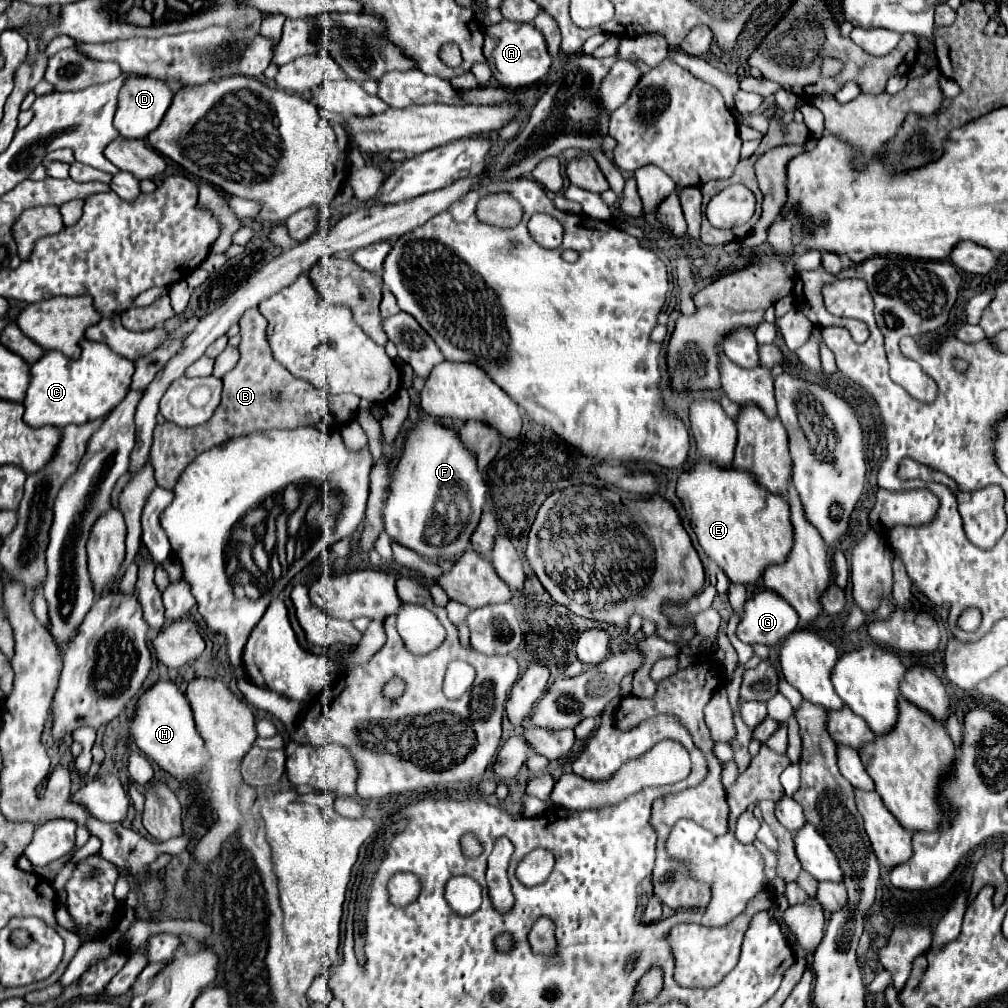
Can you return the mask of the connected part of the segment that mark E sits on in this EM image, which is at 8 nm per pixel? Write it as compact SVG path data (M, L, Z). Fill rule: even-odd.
M696 461L678 477L676 495L686 509L700 547L732 583L756 583L768 565L786 559L792 547L790 507L782 495L760 489L752 473Z

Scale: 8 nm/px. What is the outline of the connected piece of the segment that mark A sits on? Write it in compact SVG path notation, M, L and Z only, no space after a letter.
M502 21L498 25L490 25L484 31L484 57L492 69L494 79L498 85L504 89L518 89L536 83L542 79L552 63L552 57L546 51L546 41L542 33L534 25L524 25L524 23L514 23L514 21Z

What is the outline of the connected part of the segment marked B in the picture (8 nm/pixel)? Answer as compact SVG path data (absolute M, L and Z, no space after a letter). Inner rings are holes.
M248 309L248 313L244 313L244 317L240 317L238 321L240 325L240 359L236 363L236 367L232 371L228 371L224 377L222 377L222 401L220 405L216 407L216 413L212 415L212 419L204 425L196 425L196 427L180 427L176 423L162 423L162 425L156 425L154 429L154 445L152 445L152 467L154 467L154 479L160 487L164 489L172 489L174 483L178 481L180 473L194 461L194 457L198 457L202 451L208 451L210 447L214 445L220 445L232 437L240 437L240 435L248 435L248 433L254 433L254 431L268 431L268 429L294 429L294 427L300 427L300 425L314 425L318 429L322 429L324 433L332 433L336 431L336 425L334 423L334 415L330 413L328 409L328 397L324 391L316 389L314 385L306 383L304 379L296 379L292 377L292 373L288 373L288 369L284 369L284 365L280 365L274 357L272 357L272 349L268 345L268 339L266 339L266 327L268 327L268 321L264 321L264 315L260 313L260 309ZM268 393L270 395L280 395L282 401L274 401L274 399L268 399Z

